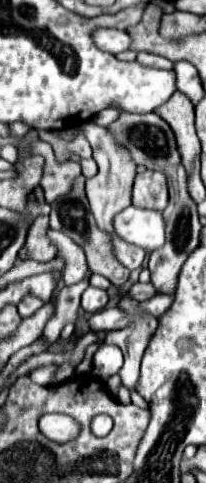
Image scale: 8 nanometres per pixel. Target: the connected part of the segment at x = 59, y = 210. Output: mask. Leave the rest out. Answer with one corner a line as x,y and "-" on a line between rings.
81,175
75,185
73,185
73,191
65,197
59,197
51,203
51,229
57,229
57,231
63,231
67,237
71,237
79,247
83,247
85,251
85,257
87,257
87,263
89,263
89,269
93,273
99,273
103,277
107,277
117,289
121,289
127,279
129,279
129,271
127,267
123,267
117,257
115,257
115,251
113,251
113,237
111,233
105,233
97,227
95,219
93,219
93,213
89,209
89,201
85,197
85,177

